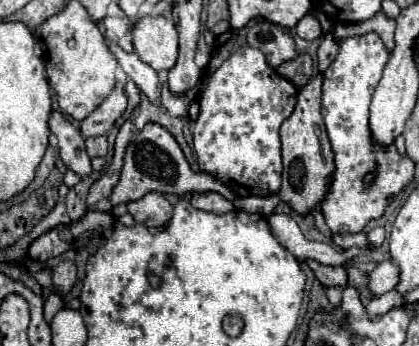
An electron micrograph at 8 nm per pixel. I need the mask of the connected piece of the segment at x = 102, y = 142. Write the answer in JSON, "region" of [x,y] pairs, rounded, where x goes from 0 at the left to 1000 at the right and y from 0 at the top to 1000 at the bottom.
{"region":[[[251,393],[208,399],[208,405],[203,405],[203,422],[208,422],[208,445],[212,445],[217,457],[227,457],[227,451],[251,451],[251,445],[255,445],[255,399],[251,399]]]}

